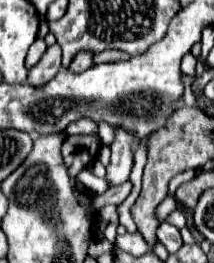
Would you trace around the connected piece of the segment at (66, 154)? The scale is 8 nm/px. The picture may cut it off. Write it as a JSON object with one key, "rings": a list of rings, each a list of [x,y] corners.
{"rings":[[[74,135],[66,137],[62,145],[62,157],[70,177],[76,177],[82,169],[86,169],[92,161],[96,161],[100,149],[104,147],[98,135]]]}

